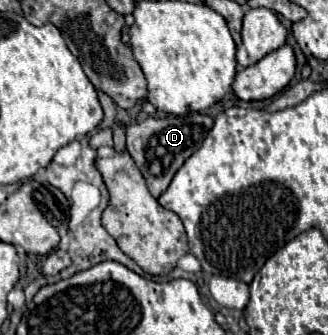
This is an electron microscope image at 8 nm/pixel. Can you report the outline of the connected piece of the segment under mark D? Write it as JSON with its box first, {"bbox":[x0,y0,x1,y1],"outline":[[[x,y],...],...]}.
{"bbox":[127,114,213,198],"outline":[[[185,114],[185,116],[163,116],[155,118],[149,116],[143,122],[137,122],[127,128],[127,150],[137,162],[141,174],[147,180],[149,192],[159,198],[165,188],[169,186],[175,172],[181,168],[181,164],[197,150],[201,148],[201,140],[209,134],[209,128],[213,128],[213,118],[207,114]]]}

